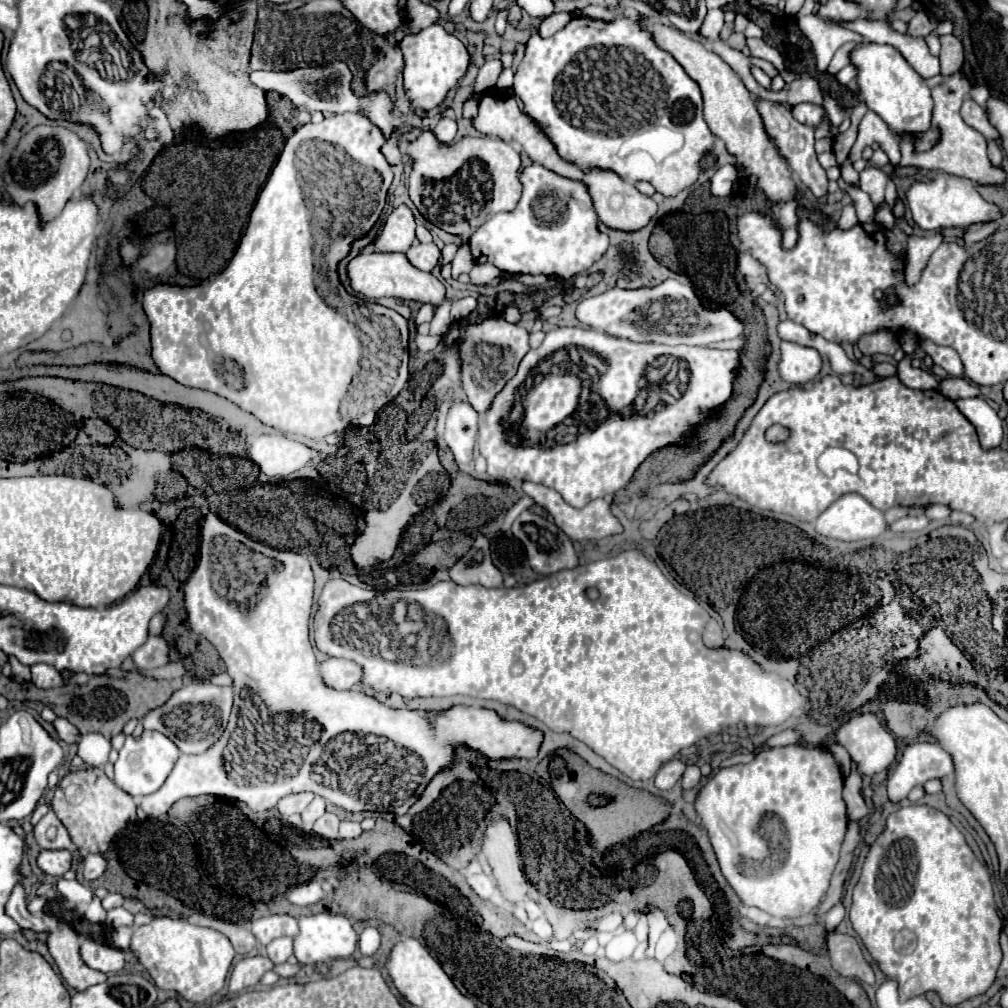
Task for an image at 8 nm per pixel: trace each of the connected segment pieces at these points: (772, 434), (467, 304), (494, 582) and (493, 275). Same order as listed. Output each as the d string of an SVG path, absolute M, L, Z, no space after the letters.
M773 424L769 430L767 430L767 440L769 442L775 442L775 444L779 444L779 442L785 442L787 438L789 438L789 430L787 428L783 428L783 426L779 426L779 424Z
M468 296L455 301L450 310L451 318L454 322L468 316L476 307L476 299L472 296Z
M485 536L475 538L471 550L449 570L449 576L461 586L481 584L485 588L497 588L503 584L501 572L491 562L489 542Z
M475 264L473 270L469 272L469 278L475 286L495 286L501 280L497 278L501 274L499 268L495 268L493 264Z

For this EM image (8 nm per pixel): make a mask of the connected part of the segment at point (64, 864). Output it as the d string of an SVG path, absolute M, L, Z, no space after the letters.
M41 850L37 856L37 866L51 876L63 876L69 870L69 864L71 864L69 850Z

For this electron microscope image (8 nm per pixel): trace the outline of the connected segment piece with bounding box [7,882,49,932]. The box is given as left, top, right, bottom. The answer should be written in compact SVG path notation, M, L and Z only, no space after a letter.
M19 882L11 898L7 902L7 914L23 928L23 930L33 930L33 932L49 932L49 928L43 924L43 920L37 920L29 910L27 910L27 900L25 900L25 888L23 882Z

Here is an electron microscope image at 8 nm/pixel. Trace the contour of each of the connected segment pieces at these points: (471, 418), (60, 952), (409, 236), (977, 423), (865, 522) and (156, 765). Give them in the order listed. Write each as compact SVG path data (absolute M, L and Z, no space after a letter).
M467 402L455 404L447 416L445 440L457 464L473 462L475 436L477 436L477 412Z
M59 922L57 930L49 932L45 942L55 964L59 966L61 976L69 986L85 990L91 984L105 982L107 976L103 972L95 972L93 968L87 968L87 964L83 964L83 958L79 956L79 934L71 924Z
M401 204L387 216L383 224L383 232L373 240L369 250L407 252L413 240L415 240L415 218L413 218L411 208Z
M981 396L967 398L967 400L955 400L955 404L961 410L961 414L975 426L983 450L1001 446L1003 422L999 420L997 412Z
M845 494L815 520L815 530L833 540L857 542L881 536L887 524L883 512L871 506L863 496Z
M145 730L139 738L127 736L123 748L119 750L119 758L115 762L115 784L135 798L151 794L161 788L161 784L173 770L173 764L177 762L179 754L181 754L179 748L161 732Z

